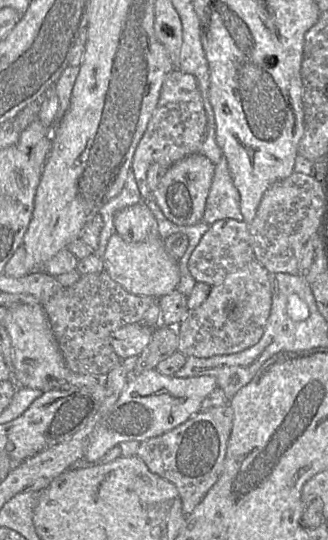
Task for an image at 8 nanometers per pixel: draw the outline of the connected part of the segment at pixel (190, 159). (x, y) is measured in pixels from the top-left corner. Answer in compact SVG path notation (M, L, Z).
M201 153L189 155L171 165L163 175L154 199L164 216L176 225L192 226L203 219L215 165Z

